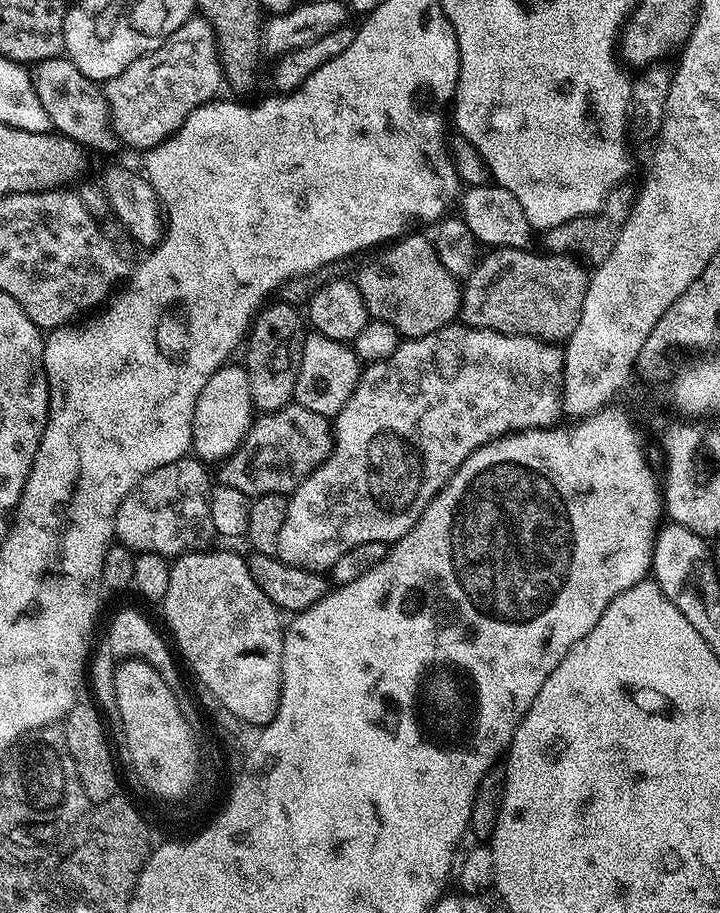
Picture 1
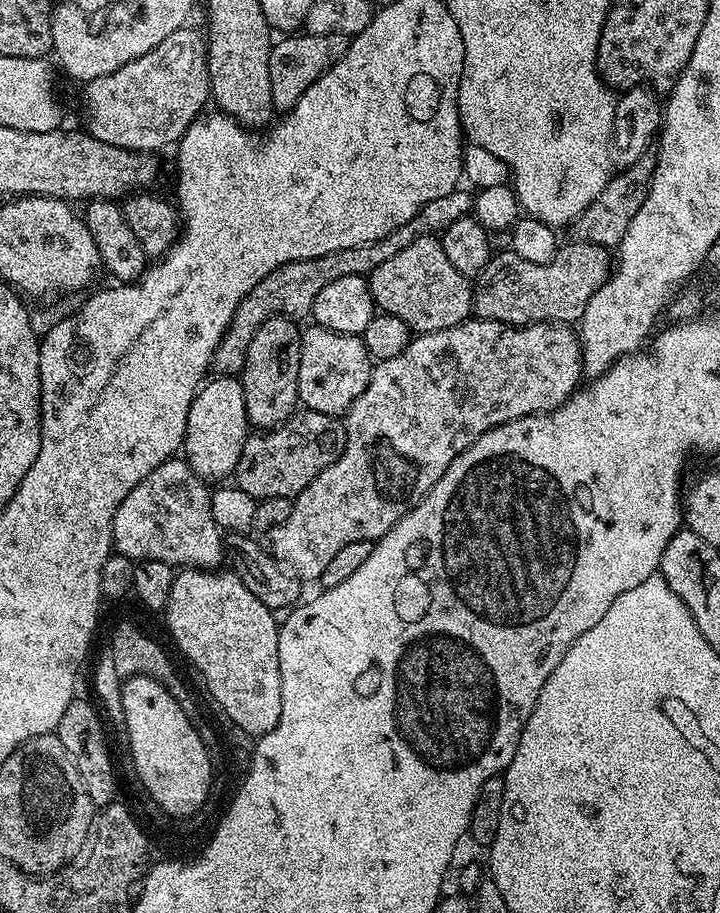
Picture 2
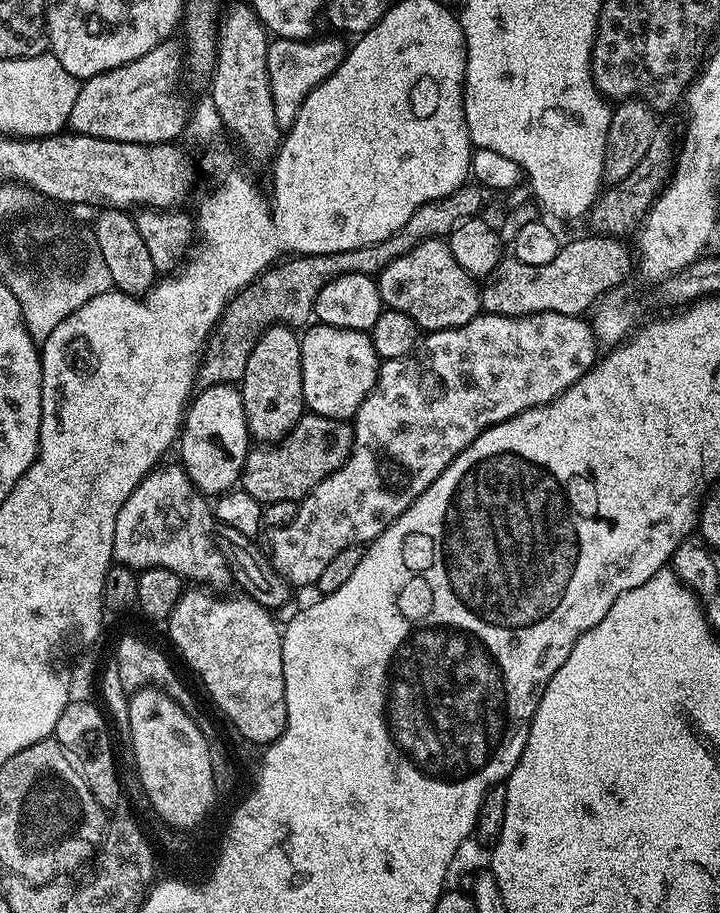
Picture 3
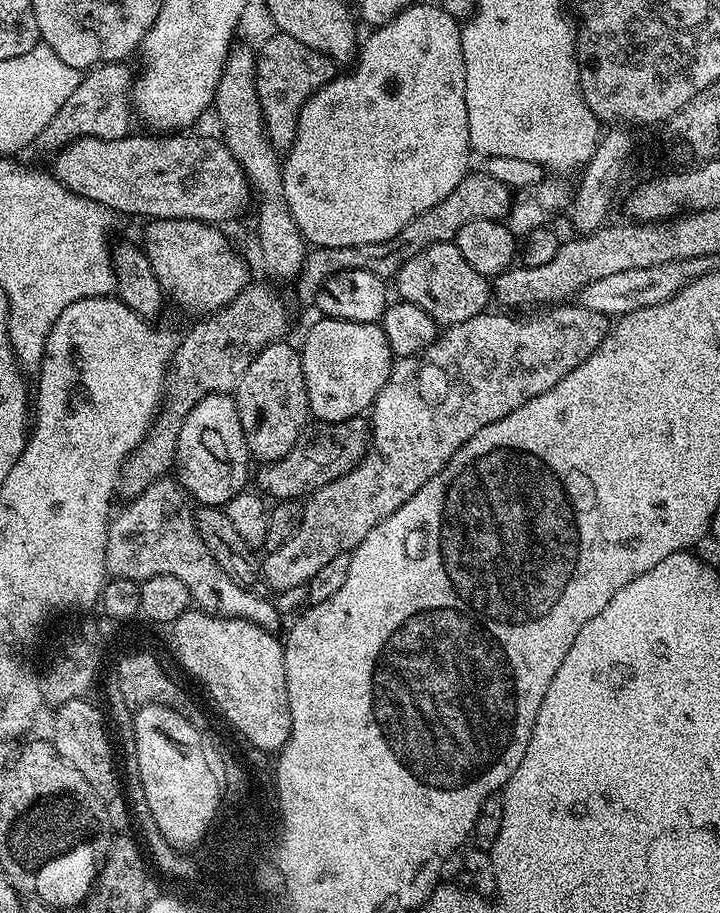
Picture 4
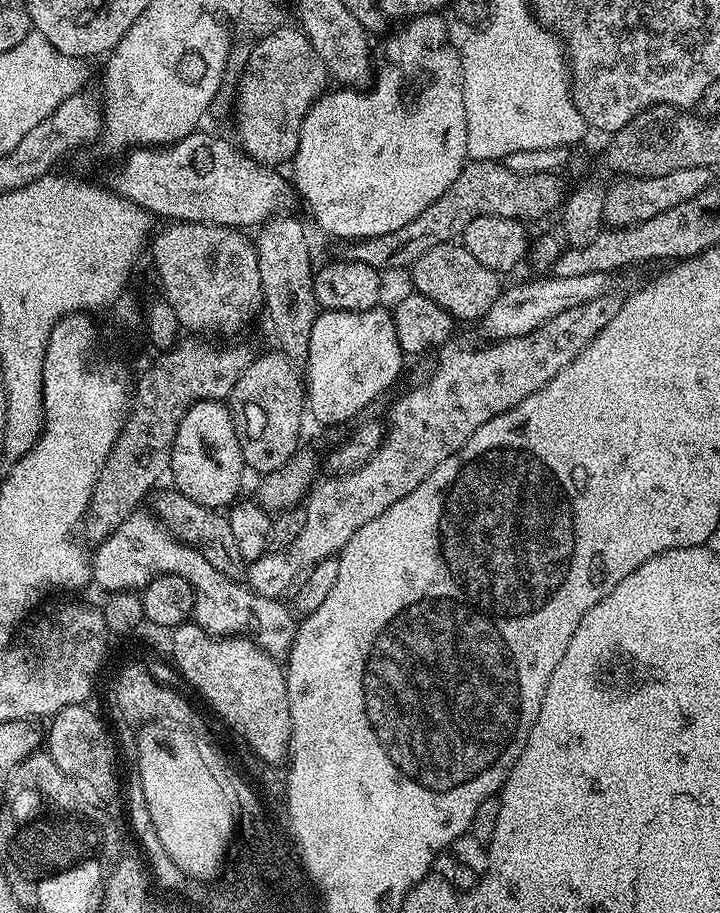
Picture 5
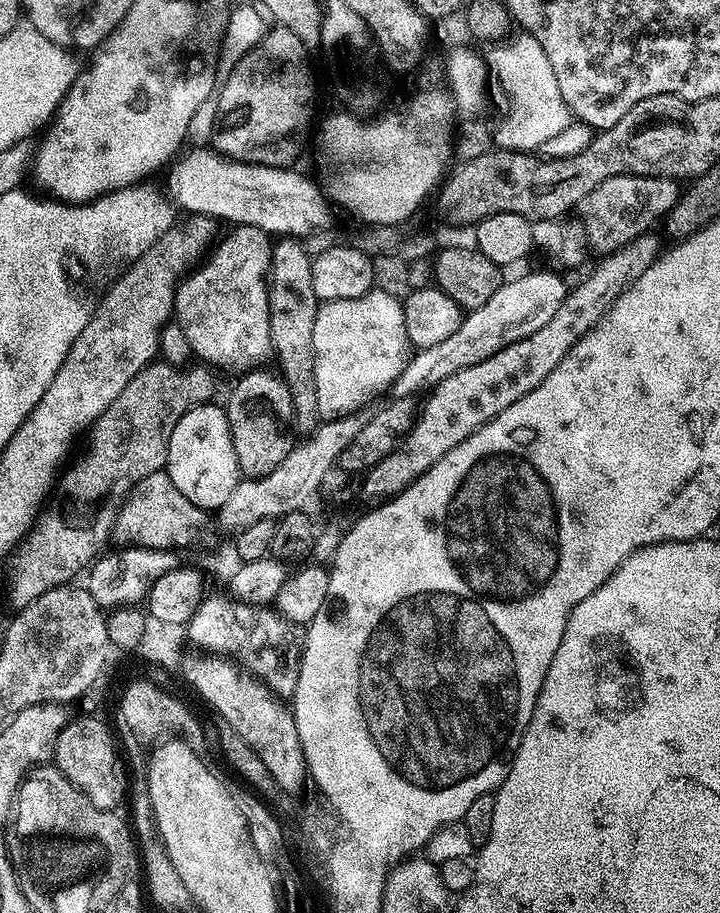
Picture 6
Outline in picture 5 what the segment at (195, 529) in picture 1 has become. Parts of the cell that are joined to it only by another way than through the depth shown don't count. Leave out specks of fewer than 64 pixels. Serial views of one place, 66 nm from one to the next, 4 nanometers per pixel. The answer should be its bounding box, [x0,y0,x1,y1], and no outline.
[92,511,298,657]

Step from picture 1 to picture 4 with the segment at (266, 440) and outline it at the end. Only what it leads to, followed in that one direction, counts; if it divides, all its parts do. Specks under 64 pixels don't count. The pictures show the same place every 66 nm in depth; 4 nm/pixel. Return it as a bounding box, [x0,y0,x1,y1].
[254,416,370,501]

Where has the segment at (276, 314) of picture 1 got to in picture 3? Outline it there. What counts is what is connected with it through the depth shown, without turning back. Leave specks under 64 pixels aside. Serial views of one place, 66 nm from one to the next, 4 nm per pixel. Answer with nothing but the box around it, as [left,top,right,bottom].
[239,328,305,442]

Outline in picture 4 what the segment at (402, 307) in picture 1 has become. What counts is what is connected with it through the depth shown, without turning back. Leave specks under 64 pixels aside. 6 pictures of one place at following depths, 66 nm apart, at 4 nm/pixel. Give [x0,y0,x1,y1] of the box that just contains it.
[394,242,490,326]

